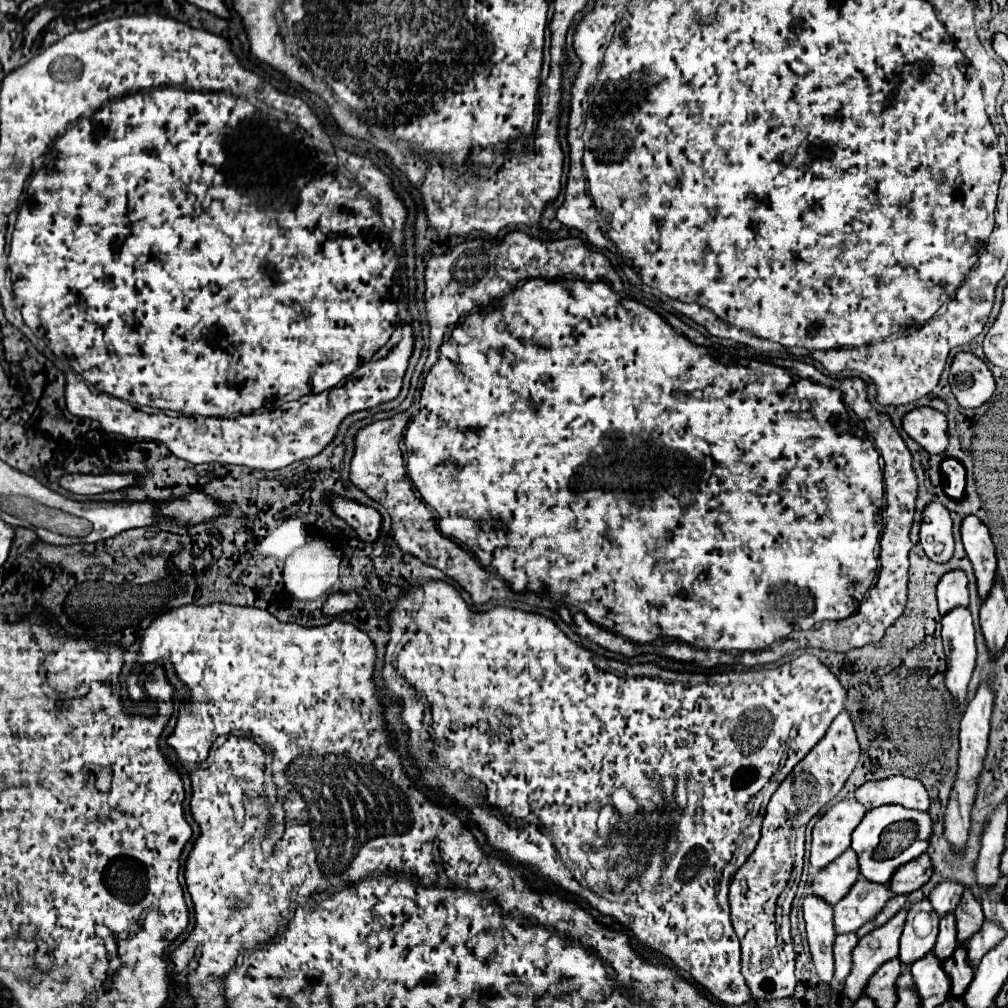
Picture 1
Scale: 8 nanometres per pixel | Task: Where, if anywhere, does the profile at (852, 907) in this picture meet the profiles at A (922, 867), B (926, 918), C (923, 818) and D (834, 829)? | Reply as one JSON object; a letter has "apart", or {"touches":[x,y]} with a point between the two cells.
{"A":{"touches":[891,889]},"B":"apart","C":{"touches":[873,881]},"D":"apart"}

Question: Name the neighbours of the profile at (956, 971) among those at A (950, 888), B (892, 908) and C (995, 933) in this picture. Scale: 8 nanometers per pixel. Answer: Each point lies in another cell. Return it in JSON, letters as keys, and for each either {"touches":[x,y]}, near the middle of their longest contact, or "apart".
{"A":"apart","B":"apart","C":{"touches":[966,958]}}

